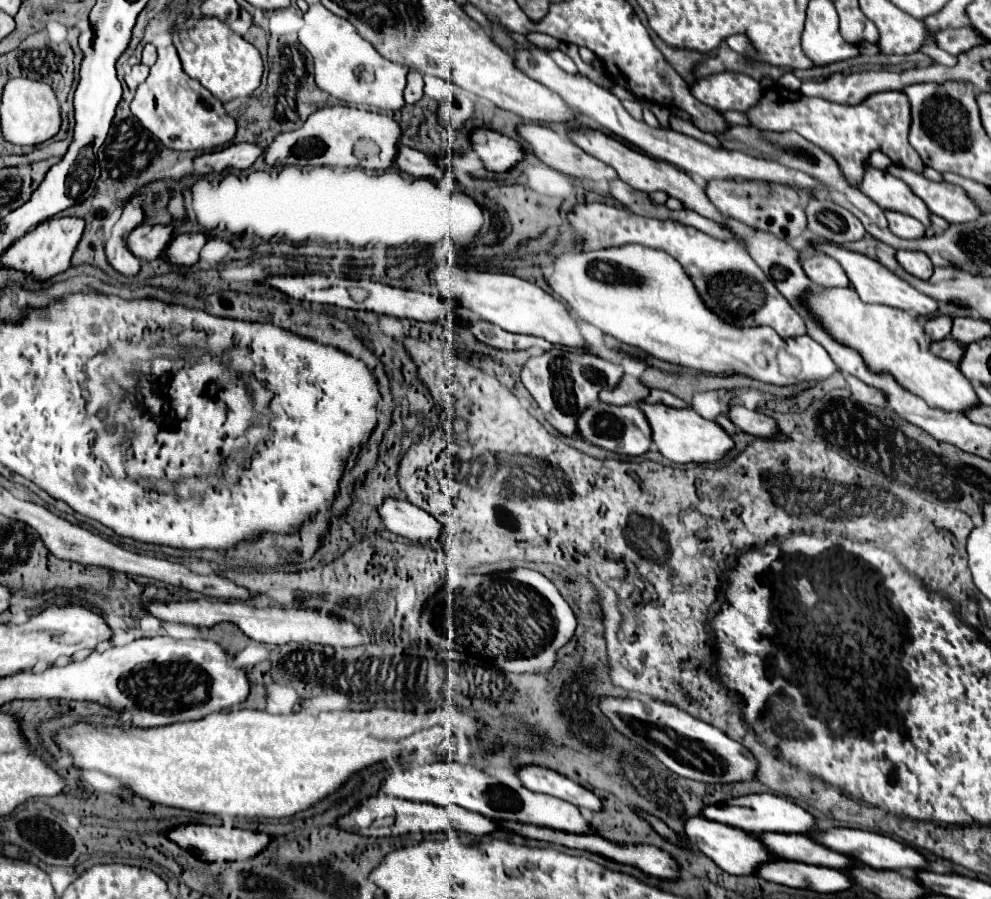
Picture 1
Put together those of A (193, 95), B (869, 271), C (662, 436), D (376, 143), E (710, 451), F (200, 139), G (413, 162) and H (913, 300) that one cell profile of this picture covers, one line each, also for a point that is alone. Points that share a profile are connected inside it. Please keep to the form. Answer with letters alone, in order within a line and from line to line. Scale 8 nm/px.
A F
B H
C E
D
G

